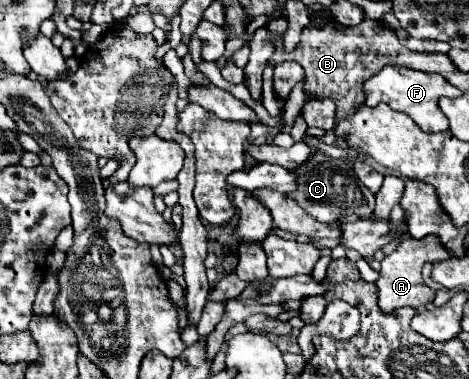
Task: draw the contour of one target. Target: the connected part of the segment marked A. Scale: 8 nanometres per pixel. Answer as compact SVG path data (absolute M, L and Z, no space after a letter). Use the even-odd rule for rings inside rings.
M428 235L424 239L412 239L412 237L406 237L400 247L384 257L382 261L382 269L380 269L380 279L376 281L378 285L378 305L384 313L394 313L396 309L400 307L414 307L414 309L420 309L424 307L426 303L430 303L434 299L434 291L424 285L422 281L422 275L420 275L420 269L426 261L440 261L440 259L448 259L448 251L442 247L440 239L436 239L434 235Z

